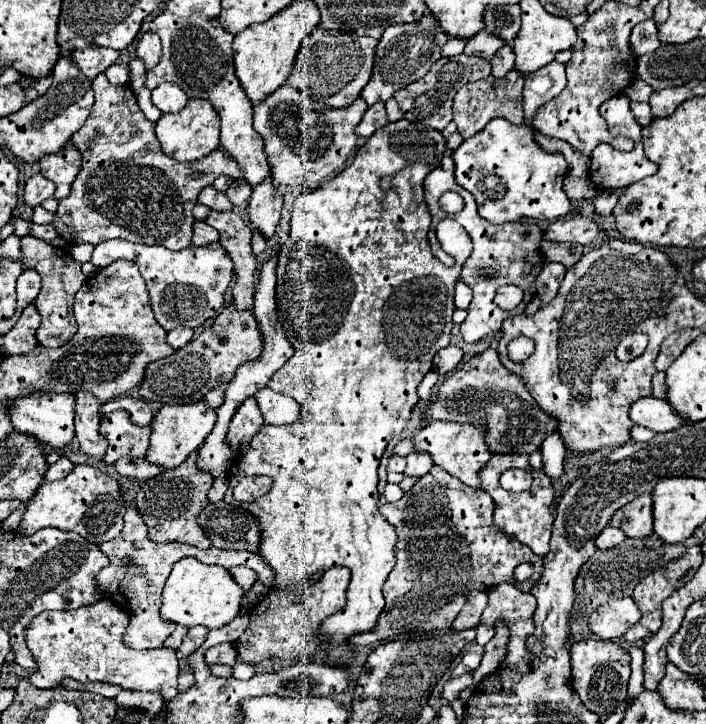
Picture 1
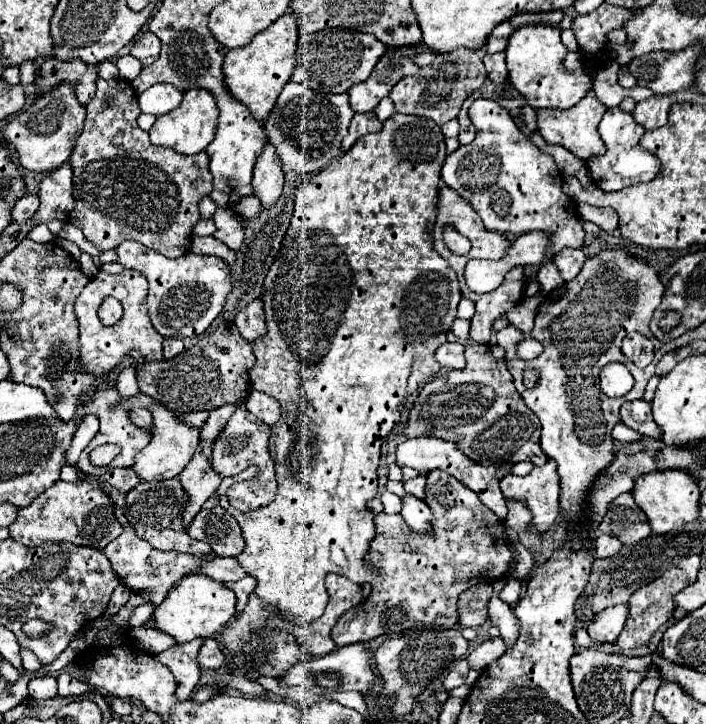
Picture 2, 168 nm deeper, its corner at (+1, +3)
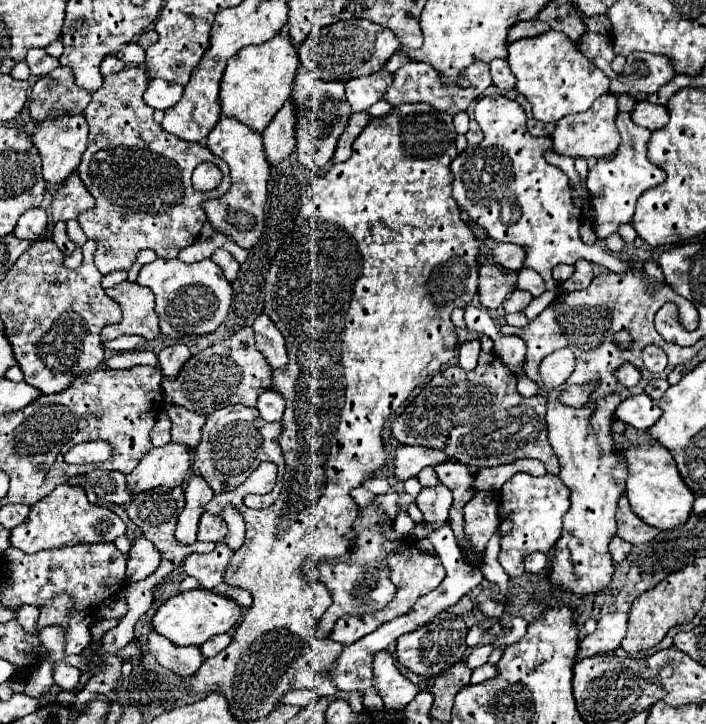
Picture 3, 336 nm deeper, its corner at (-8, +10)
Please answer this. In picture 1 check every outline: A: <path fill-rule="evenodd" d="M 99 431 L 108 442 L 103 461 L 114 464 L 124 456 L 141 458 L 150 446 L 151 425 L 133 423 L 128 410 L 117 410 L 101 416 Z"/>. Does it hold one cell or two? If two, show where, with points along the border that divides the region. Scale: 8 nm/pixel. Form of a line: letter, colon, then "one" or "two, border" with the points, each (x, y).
A: one

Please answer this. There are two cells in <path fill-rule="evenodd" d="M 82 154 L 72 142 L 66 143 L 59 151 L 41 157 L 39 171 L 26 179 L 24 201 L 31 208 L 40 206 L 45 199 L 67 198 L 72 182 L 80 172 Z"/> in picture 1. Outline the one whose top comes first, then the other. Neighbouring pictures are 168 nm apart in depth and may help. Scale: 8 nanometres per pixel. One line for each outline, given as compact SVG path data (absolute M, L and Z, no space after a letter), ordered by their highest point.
M72 142L66 143L59 151L41 157L39 172L55 184L53 197L67 198L71 191L72 182L80 172L82 154Z
M39 171L26 179L25 185L23 199L31 208L40 206L45 199L53 197L55 192L55 184Z

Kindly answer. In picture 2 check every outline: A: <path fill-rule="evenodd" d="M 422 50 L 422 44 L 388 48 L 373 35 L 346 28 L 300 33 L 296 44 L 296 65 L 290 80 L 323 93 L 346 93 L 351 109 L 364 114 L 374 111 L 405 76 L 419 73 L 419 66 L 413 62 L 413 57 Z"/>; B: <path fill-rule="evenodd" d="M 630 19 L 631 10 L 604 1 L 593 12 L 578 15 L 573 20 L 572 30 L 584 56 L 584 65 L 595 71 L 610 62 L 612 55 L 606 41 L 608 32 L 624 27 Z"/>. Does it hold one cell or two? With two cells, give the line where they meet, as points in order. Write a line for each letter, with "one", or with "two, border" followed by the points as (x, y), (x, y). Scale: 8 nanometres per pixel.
A: two, border (388, 48), (376, 62), (368, 76), (364, 80), (355, 83), (346, 93)
B: one

